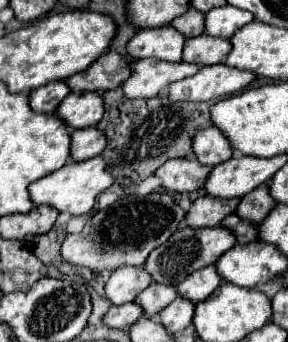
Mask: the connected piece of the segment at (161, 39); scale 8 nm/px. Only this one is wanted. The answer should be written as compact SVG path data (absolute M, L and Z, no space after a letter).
M170 25L160 27L160 29L142 29L138 31L126 45L128 57L130 59L162 59L168 63L176 63L182 59L182 47L184 47L184 37L178 35L176 29Z

